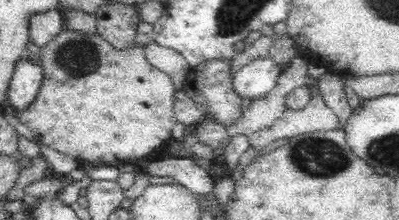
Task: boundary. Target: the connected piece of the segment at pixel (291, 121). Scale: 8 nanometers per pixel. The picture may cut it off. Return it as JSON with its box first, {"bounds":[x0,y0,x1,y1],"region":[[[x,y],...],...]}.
{"bounds":[248,85,339,149],"region":[[[319,85],[313,90],[313,98],[301,108],[285,106],[280,118],[269,127],[253,130],[248,137],[250,144],[263,149],[275,140],[291,138],[299,132],[335,130],[339,128],[339,116],[333,112],[321,95]]]}

